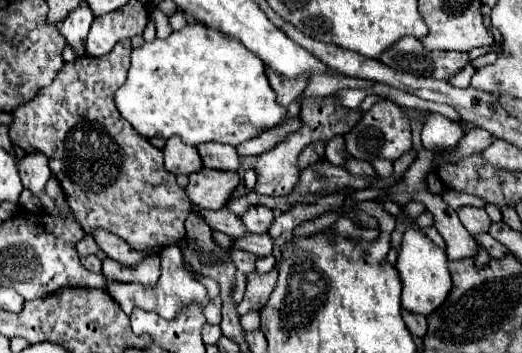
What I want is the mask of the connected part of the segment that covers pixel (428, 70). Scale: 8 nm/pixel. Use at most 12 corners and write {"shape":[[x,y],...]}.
{"shape":[[404,36],[378,60],[400,72],[446,80],[466,52],[430,52]]}

